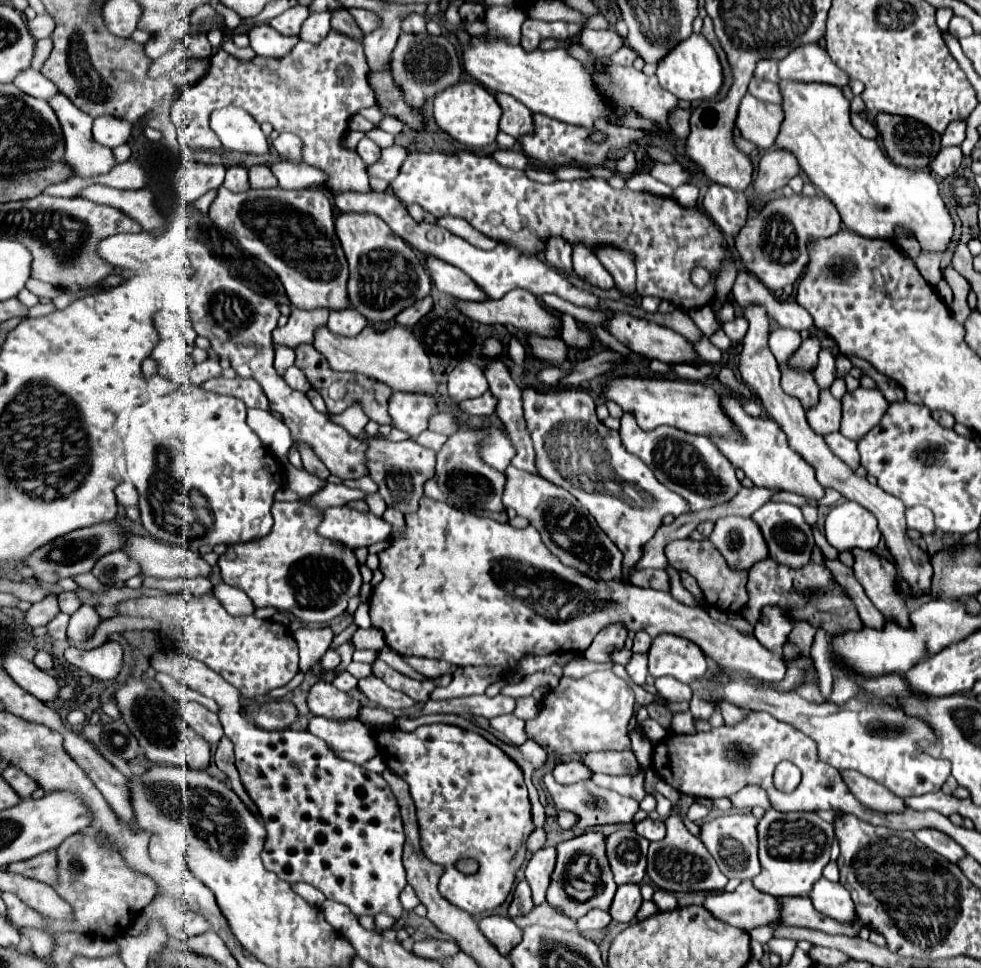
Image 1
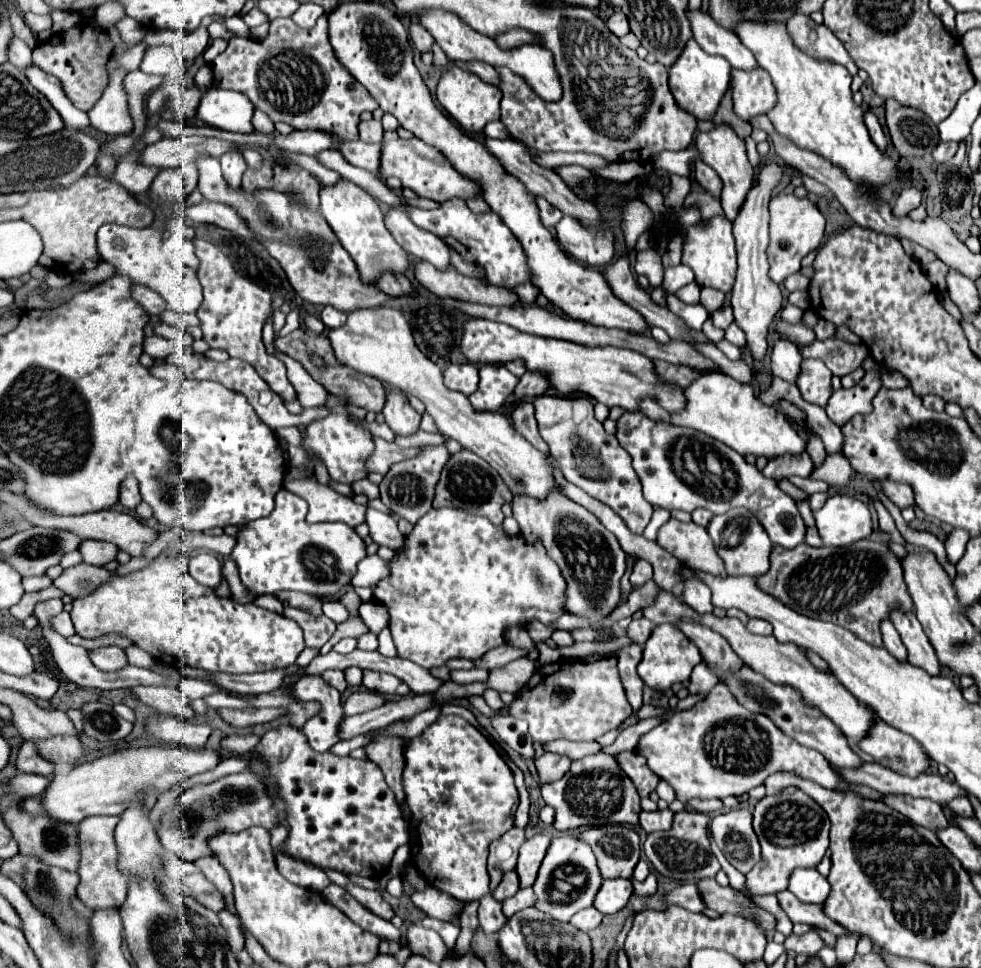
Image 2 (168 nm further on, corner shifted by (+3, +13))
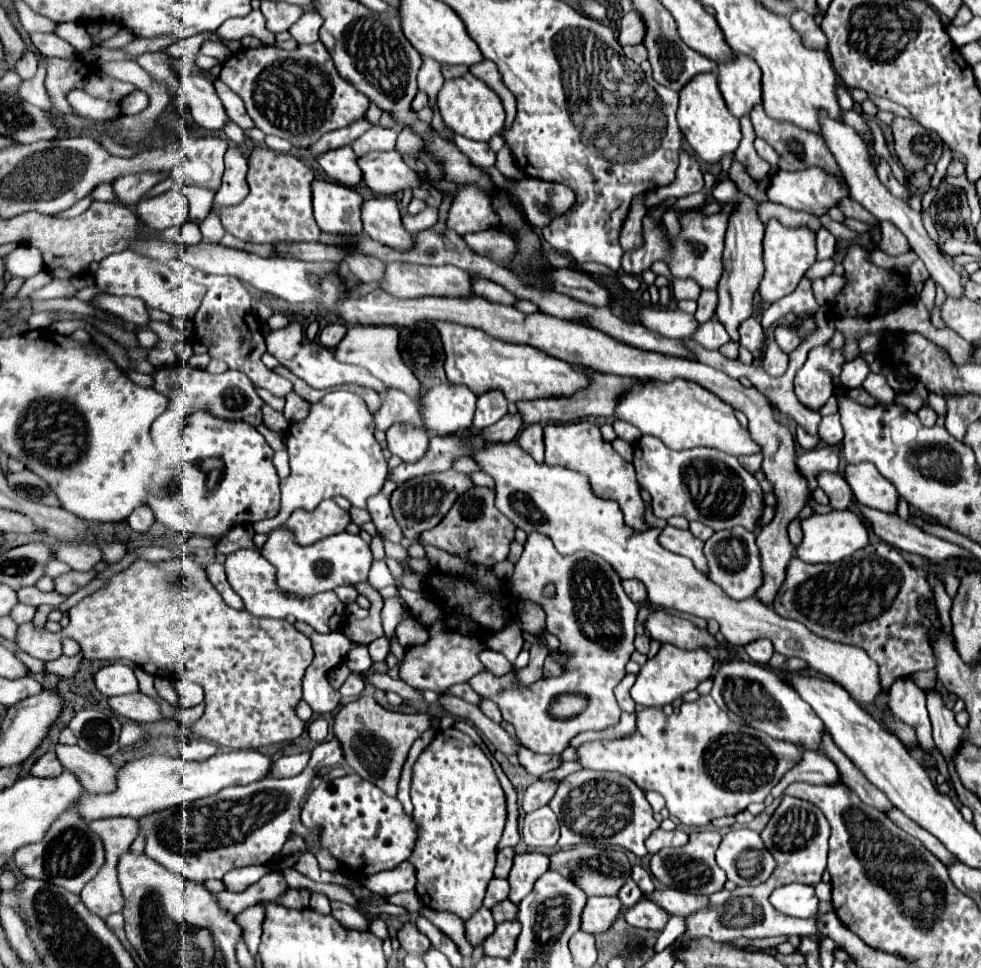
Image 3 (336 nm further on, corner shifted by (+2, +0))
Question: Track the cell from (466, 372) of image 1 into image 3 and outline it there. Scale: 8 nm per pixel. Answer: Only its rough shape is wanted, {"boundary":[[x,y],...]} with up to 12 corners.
{"boundary":[[447,381],[425,393],[421,417],[447,437],[471,427],[477,395]]}

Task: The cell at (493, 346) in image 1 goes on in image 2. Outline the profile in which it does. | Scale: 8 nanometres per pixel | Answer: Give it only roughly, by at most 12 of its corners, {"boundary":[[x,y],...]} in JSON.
{"boundary":[[470,318],[460,352],[472,364],[524,360],[558,396],[638,410],[654,396],[676,412],[682,388],[624,348],[516,332]]}

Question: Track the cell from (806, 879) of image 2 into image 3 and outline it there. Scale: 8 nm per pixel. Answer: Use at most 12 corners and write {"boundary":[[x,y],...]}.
{"boundary":[[781,885],[769,901],[777,911],[815,917],[819,899],[811,885]]}

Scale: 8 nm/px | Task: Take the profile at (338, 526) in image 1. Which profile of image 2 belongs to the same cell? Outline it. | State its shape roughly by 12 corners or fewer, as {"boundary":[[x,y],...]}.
{"boundary":[[318,484],[286,488],[308,502],[308,524],[364,522],[366,506]]}

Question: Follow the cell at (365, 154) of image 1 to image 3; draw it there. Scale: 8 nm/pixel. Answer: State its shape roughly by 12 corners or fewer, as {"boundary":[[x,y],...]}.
{"boundary":[[375,125],[351,147],[359,157],[393,151],[395,129]]}

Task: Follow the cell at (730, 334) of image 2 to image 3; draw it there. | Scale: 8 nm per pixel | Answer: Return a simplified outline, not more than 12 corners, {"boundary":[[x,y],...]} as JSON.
{"boundary":[[751,316],[739,325],[739,345],[755,359],[764,349],[764,329]]}

